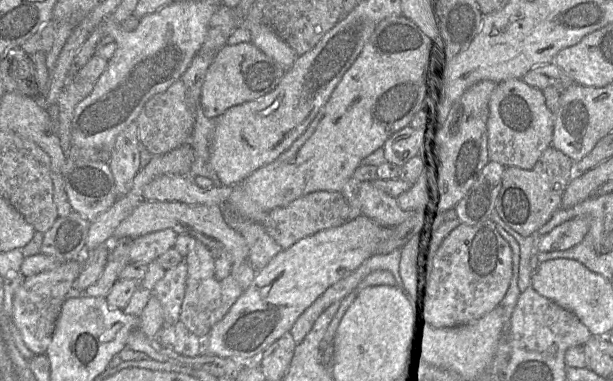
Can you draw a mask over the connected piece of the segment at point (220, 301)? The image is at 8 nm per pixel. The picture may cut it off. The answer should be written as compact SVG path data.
M191 237L190 250L184 258L187 266L186 287L179 321L194 335L206 338L213 325L220 321L243 293L243 289L230 274L222 280L214 275L214 261L210 249Z

